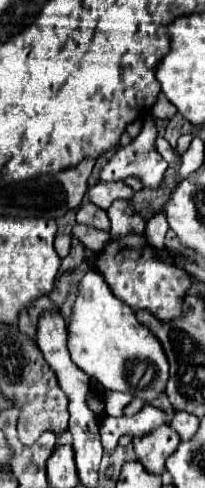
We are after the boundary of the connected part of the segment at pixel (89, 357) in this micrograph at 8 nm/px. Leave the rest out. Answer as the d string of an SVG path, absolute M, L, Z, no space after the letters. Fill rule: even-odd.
M88 270L88 274L80 280L72 324L68 326L68 348L72 360L88 376L98 378L106 390L130 392L132 396L152 400L166 390L170 364L160 340L136 320L130 306L112 294L98 270Z

